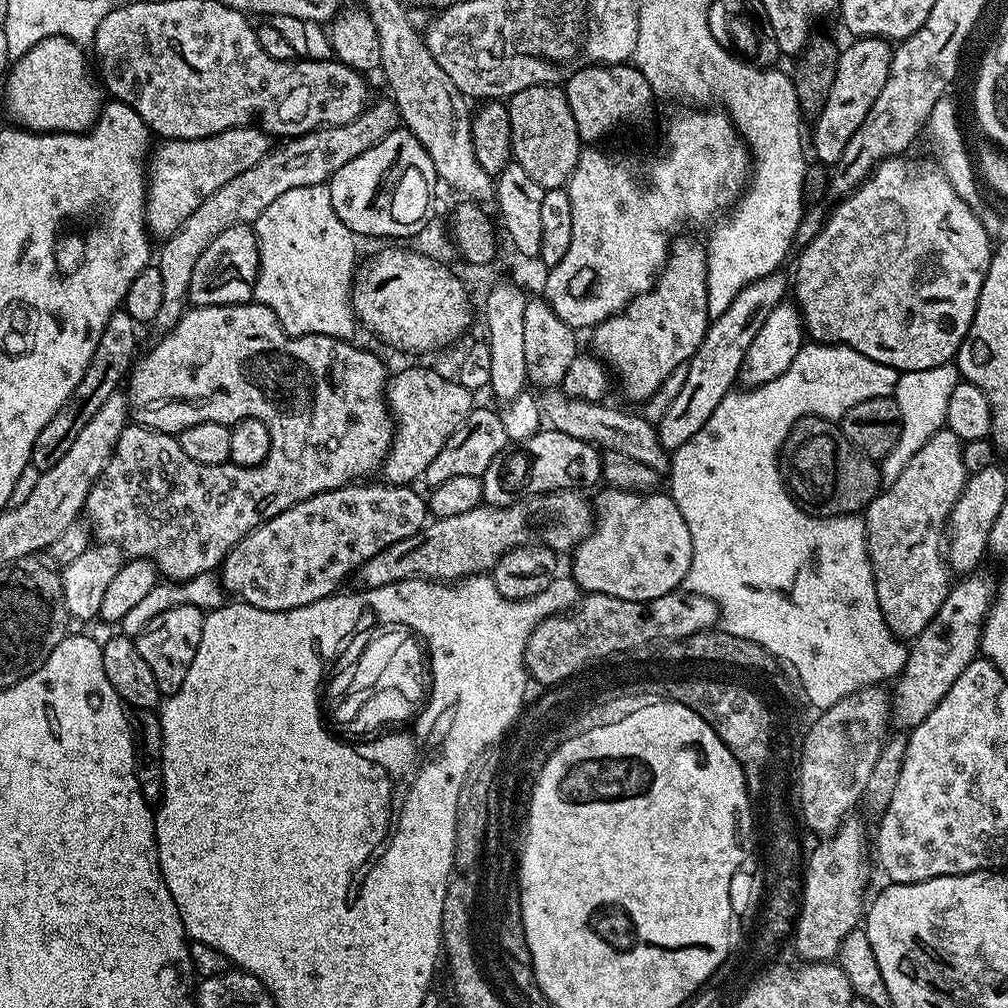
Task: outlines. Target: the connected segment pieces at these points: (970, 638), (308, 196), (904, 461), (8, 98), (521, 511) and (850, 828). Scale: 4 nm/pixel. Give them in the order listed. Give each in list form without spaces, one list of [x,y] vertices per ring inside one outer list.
[[[968,574],[951,585],[948,589],[946,602],[930,618],[930,626],[922,630],[916,639],[911,641],[908,649],[908,661],[895,681],[896,692],[892,696],[892,714],[895,723],[901,729],[911,730],[921,724],[946,698],[950,686],[958,682],[958,674],[970,666],[970,662],[977,659],[980,652],[980,635],[984,629],[984,619],[992,609],[992,602],[996,595],[997,581],[981,574]]]
[[[327,183],[298,186],[294,190],[286,190],[286,194],[282,194],[282,198],[274,198],[274,202],[270,202],[270,206],[266,206],[266,210],[262,210],[262,214],[255,222],[254,231],[258,242],[258,254],[260,255],[260,269],[256,275],[254,293],[255,303],[264,304],[270,310],[274,310],[278,322],[289,336],[329,336],[335,340],[351,341],[356,328],[358,329],[356,313],[352,311],[352,282],[358,267],[358,259],[356,260],[356,241],[358,240],[353,232],[344,225],[342,218],[338,218],[338,214],[334,214],[334,206],[330,202],[330,190]]]
[[[952,362],[930,367],[928,370],[901,373],[894,393],[900,412],[899,442],[895,444],[891,454],[885,456],[880,462],[885,468],[896,468],[896,480],[933,434],[945,427],[947,405],[958,383],[958,369]]]
[[[65,36],[38,42],[11,65],[4,84],[4,108],[13,125],[29,132],[86,132],[100,117],[106,92],[83,47]]]
[[[583,491],[547,492],[546,494],[534,494],[523,496],[520,500],[508,504],[504,508],[481,506],[474,510],[466,510],[466,514],[454,514],[441,520],[433,519],[425,523],[424,527],[413,536],[402,538],[386,550],[374,554],[360,567],[358,579],[364,588],[377,588],[378,586],[390,586],[394,582],[403,580],[439,580],[441,582],[455,582],[464,580],[468,576],[478,576],[491,573],[492,568],[510,550],[524,548],[528,544],[542,544],[551,548],[557,554],[571,553],[577,544],[585,540],[594,527],[594,508]]]
[[[849,818],[845,820],[844,825],[839,828],[838,831],[833,834],[833,836],[821,839],[819,841],[820,845],[813,850],[812,853],[807,853],[806,863],[802,868],[802,907],[800,909],[800,915],[794,925],[794,944],[796,940],[796,952],[801,961],[810,963],[810,964],[823,964],[825,962],[832,962],[837,959],[840,955],[840,947],[842,942],[846,942],[846,936],[854,931],[855,928],[861,927],[862,917],[866,912],[866,900],[864,904],[864,891],[868,888],[868,850],[870,854],[870,832],[864,829],[864,824],[857,818]]]

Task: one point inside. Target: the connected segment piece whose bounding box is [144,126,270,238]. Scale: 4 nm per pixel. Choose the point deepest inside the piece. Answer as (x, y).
(180, 174)

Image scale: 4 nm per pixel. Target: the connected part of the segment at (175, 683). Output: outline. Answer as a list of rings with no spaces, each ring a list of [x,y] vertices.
[[[174,605],[164,613],[158,613],[146,623],[134,638],[138,646],[138,654],[150,666],[154,674],[154,682],[158,682],[161,697],[173,696],[186,682],[186,674],[190,671],[190,662],[194,662],[194,654],[198,654],[198,642],[202,642],[202,626],[206,612],[193,605]]]

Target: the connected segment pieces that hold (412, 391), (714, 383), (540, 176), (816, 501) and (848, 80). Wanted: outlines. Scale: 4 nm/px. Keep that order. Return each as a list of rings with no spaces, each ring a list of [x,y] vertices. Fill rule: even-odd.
[[[404,368],[397,376],[395,373],[389,379],[386,399],[388,410],[392,413],[394,421],[394,431],[392,446],[388,449],[388,456],[382,465],[383,479],[390,484],[412,486],[417,483],[415,480],[419,481],[423,477],[426,466],[430,466],[430,462],[438,458],[442,446],[446,446],[446,438],[450,438],[450,434],[454,434],[458,426],[462,426],[466,414],[472,412],[474,394],[466,386],[462,386],[459,379],[452,377],[451,380],[450,377],[443,376],[442,373],[435,372],[432,368]]]
[[[783,271],[772,272],[766,278],[746,286],[727,310],[709,323],[708,333],[702,338],[702,346],[698,346],[698,350],[687,363],[686,386],[682,386],[678,398],[674,398],[670,410],[666,410],[666,418],[662,418],[658,426],[664,448],[675,450],[690,442],[690,438],[694,438],[694,434],[698,434],[698,430],[706,426],[710,414],[718,410],[718,402],[722,402],[722,398],[726,398],[726,394],[733,391],[740,367],[746,358],[746,350],[750,350],[750,342],[754,342],[758,330],[762,330],[762,322],[770,318],[770,314],[779,304],[785,303],[784,291],[787,288],[789,291],[790,280],[784,275]]]
[[[539,84],[518,94],[507,97],[510,114],[510,134],[512,135],[512,159],[522,166],[538,186],[545,190],[562,188],[574,174],[582,151],[582,141],[574,114],[563,87],[554,84]]]
[[[804,416],[792,427],[790,434],[784,439],[782,472],[786,477],[788,491],[801,508],[814,516],[850,516],[863,513],[870,501],[882,491],[880,464],[853,446],[839,423],[822,416]]]
[[[861,36],[851,43],[848,49],[845,47],[841,51],[838,74],[834,78],[834,86],[830,86],[830,98],[826,98],[822,114],[815,117],[816,129],[810,132],[810,148],[816,151],[815,159],[829,166],[840,161],[842,150],[846,150],[846,144],[854,138],[854,130],[866,122],[866,114],[870,114],[870,106],[874,106],[878,94],[882,94],[882,86],[886,86],[886,78],[890,74],[894,48],[889,41],[880,36]]]

